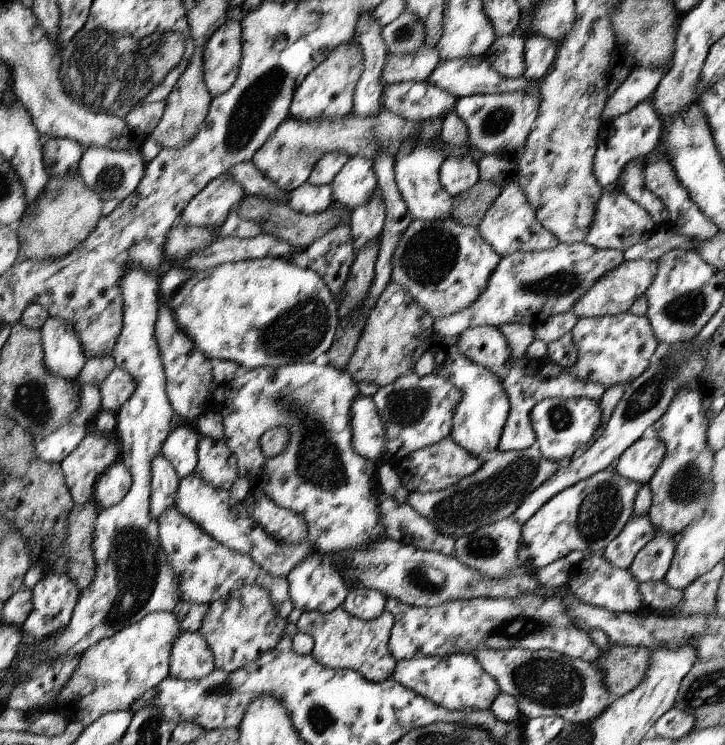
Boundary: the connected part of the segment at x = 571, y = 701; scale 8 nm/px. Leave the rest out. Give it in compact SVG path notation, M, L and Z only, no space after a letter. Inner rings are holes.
M476 648L470 652L470 656L474 656L496 680L500 693L517 698L524 721L542 715L556 715L562 717L566 724L586 724L602 716L602 712L606 712L613 701L608 688L604 686L604 670L600 668L598 659L588 662L571 659L556 651L522 648Z

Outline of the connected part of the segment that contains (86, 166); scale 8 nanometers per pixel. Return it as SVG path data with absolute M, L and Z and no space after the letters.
M93 146L85 149L85 152L78 171L82 180L85 180L91 189L96 190L104 200L128 199L137 190L138 184L141 184L150 164L150 160L146 160L146 156L142 156L142 151L137 147L127 151Z

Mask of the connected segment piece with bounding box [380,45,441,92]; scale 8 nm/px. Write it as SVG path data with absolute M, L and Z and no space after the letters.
M422 46L414 54L402 54L402 56L387 56L384 68L382 68L382 92L390 84L400 84L400 82L422 82L428 81L430 74L438 68L440 64L440 54L436 47Z

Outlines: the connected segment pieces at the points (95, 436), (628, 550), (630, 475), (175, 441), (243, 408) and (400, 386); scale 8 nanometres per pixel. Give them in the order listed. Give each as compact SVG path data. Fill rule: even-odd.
M91 427L82 444L60 463L65 483L76 505L93 499L100 476L120 458L118 438L110 438Z
M636 516L628 520L622 532L602 551L604 558L616 568L629 570L636 554L658 534L649 516Z
M640 438L631 444L614 464L616 472L636 484L649 484L660 468L666 446L658 438Z
M184 421L170 432L160 453L176 469L177 475L184 478L196 471L196 446L200 446L198 434Z
M292 363L291 365L280 366L280 368L260 367L253 368L252 370L244 369L240 367L236 372L236 378L226 383L230 388L231 398L229 405L226 405L224 410L220 413L223 416L223 429L225 443L229 445L229 449L237 455L238 472L242 478L247 478L252 490L258 490L264 492L274 504L293 510L296 514L300 514L304 520L306 520L306 526L308 526L307 539L311 542L310 546L315 548L318 553L322 554L334 554L338 550L358 550L358 548L364 548L368 544L372 544L374 540L378 540L380 536L384 538L386 536L386 530L380 522L380 510L378 510L379 496L383 494L378 486L378 465L379 463L368 460L363 456L360 456L358 452L354 450L352 446L352 424L349 424L349 420L352 420L350 416L350 408L354 404L354 400L358 398L358 383L355 379L348 374L348 371L333 368L322 364L318 366L315 363ZM278 426L286 426L288 432L290 432L290 442L286 446L286 450L275 456L274 458L264 458L262 454L259 442L261 436L272 428L278 428Z
M434 370L422 378L410 371L390 384L380 386L372 400L386 430L387 460L396 463L414 451L438 444L440 440L451 436L452 418L458 402L462 400L462 392Z

